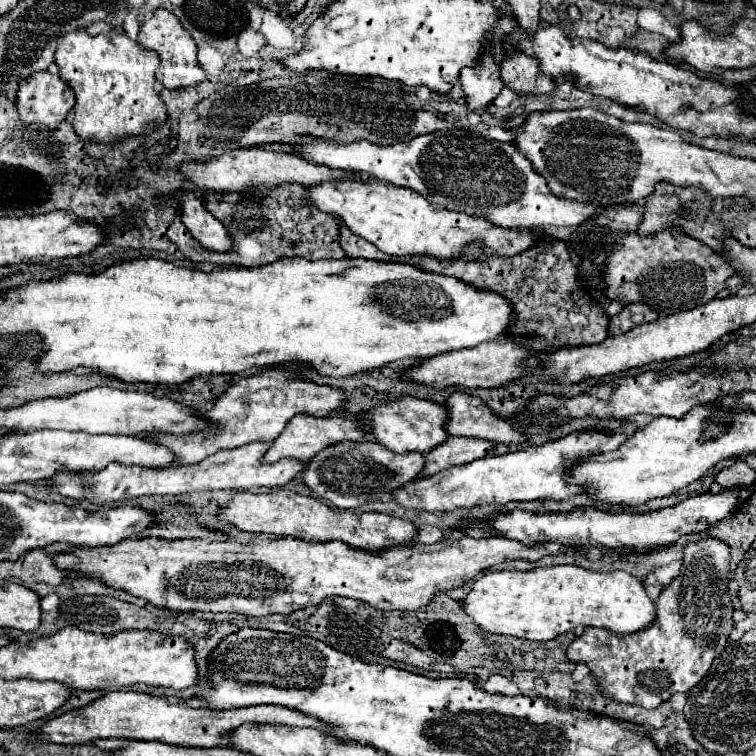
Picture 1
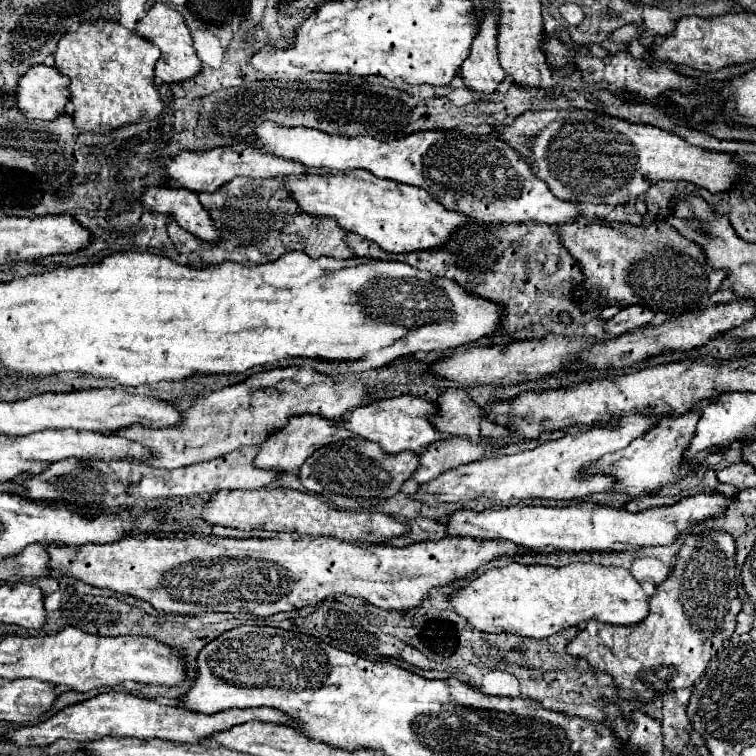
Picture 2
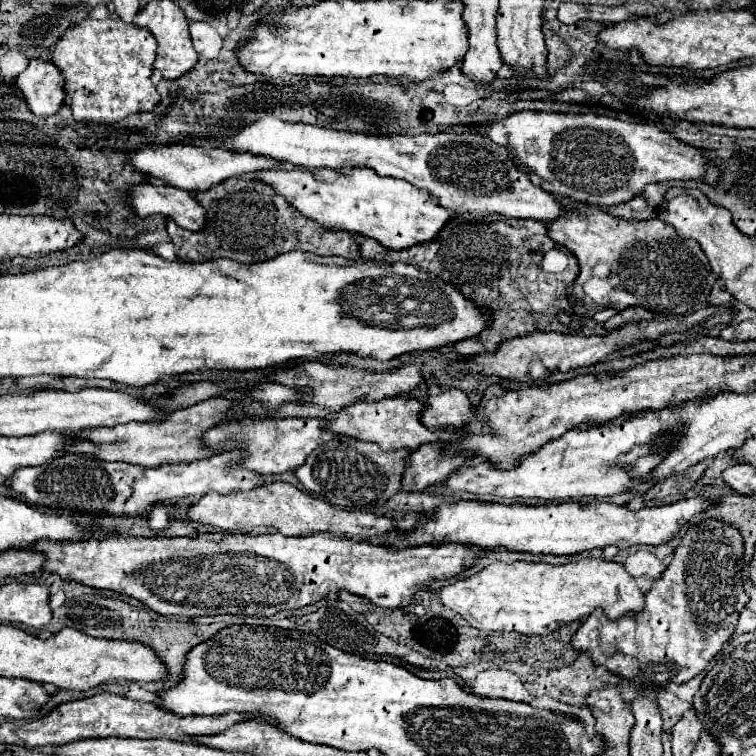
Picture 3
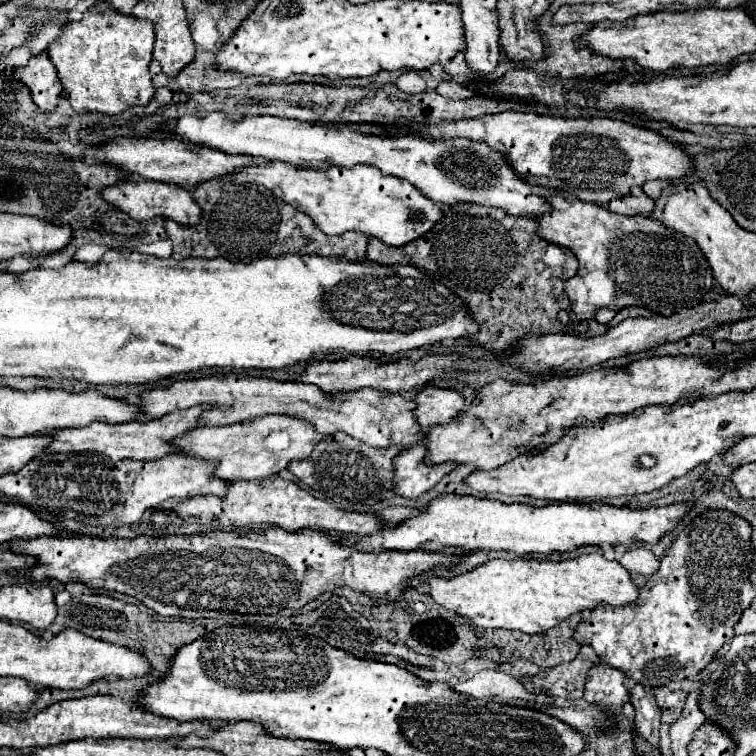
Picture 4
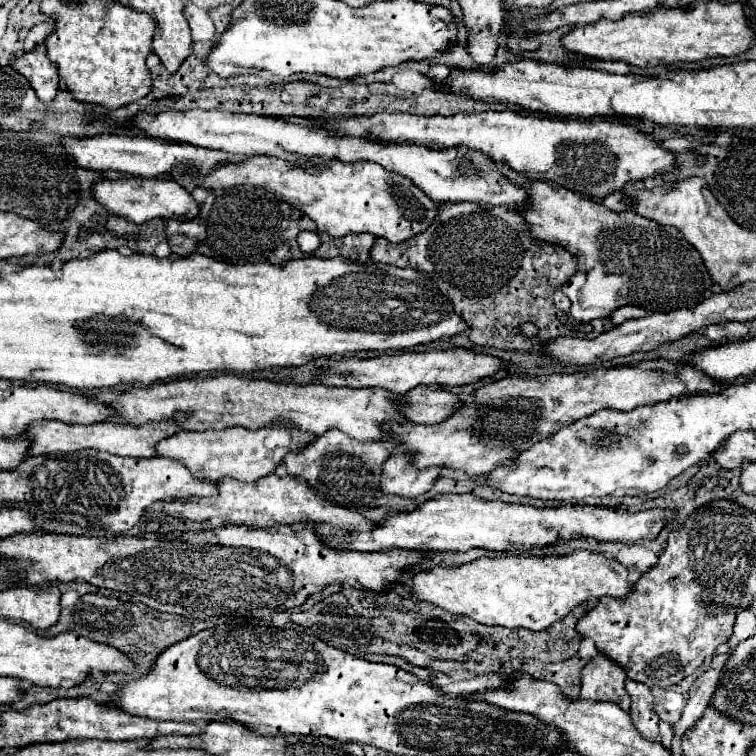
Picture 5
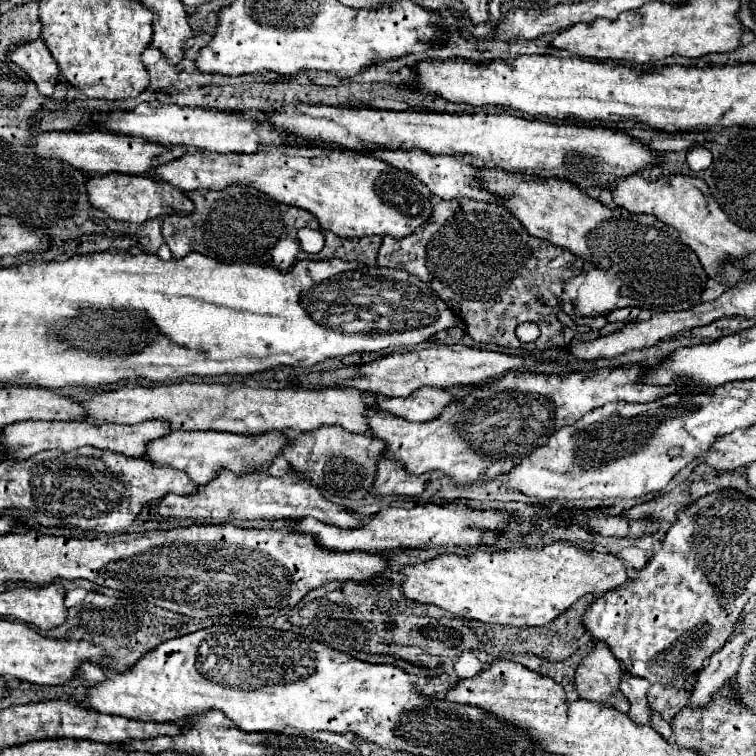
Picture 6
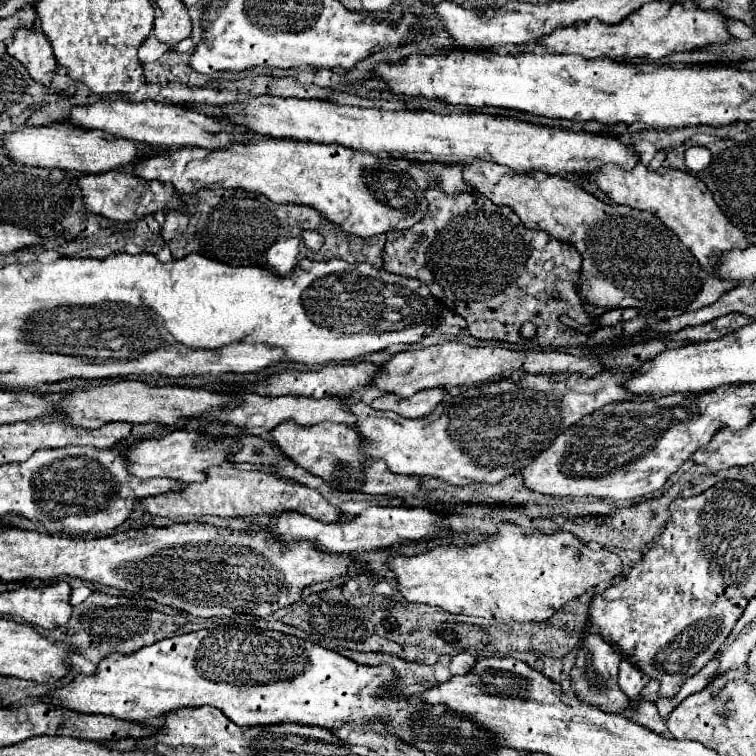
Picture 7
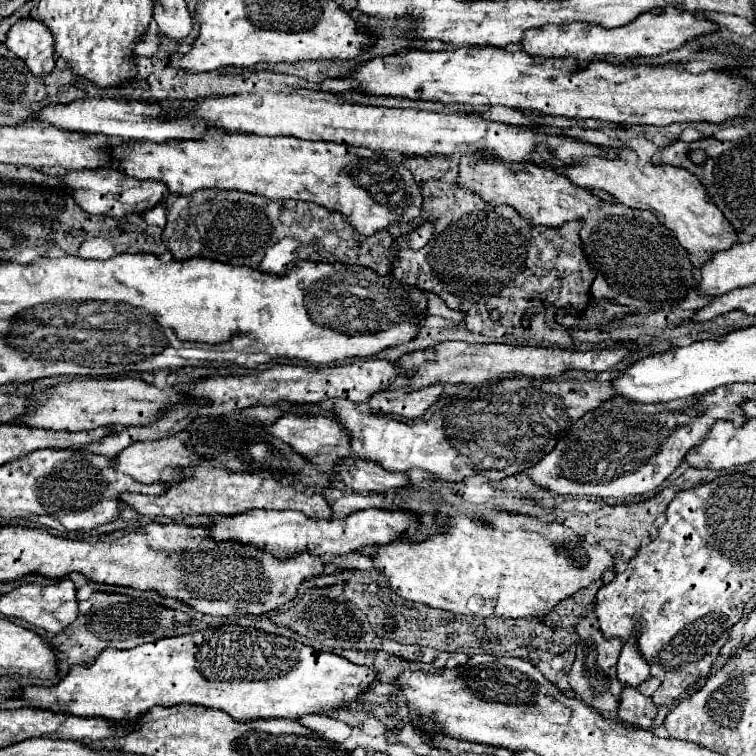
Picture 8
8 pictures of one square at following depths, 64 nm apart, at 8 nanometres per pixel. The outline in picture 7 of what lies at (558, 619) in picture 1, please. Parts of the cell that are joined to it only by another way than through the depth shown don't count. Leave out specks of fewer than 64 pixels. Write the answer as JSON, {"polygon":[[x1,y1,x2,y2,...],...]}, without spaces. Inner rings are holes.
{"polygon":[[500,524,500,534,478,546,438,546,420,556,388,560,408,600,438,606,450,614,494,618,498,622,544,622,586,590,622,576,622,560,610,550,592,550,570,532,524,536,514,524]]}

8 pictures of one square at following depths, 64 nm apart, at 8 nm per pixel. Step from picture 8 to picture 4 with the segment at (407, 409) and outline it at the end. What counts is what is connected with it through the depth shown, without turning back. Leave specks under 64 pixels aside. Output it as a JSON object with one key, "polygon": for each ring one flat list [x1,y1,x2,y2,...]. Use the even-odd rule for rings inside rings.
{"polygon":[[426,386,414,400,418,402,416,420,422,428,448,424,464,412,464,396,458,390]]}

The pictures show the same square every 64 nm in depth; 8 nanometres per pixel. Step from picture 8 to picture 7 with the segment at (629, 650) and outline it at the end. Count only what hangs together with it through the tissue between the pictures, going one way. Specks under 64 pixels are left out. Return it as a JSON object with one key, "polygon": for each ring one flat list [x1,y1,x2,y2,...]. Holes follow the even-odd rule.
{"polygon":[[622,658,620,674,618,674,618,686,630,698,632,704,636,704,642,698,640,692,648,682,650,682,650,678,644,676,644,672,640,672,638,668,634,668,634,664,630,664,626,658]]}

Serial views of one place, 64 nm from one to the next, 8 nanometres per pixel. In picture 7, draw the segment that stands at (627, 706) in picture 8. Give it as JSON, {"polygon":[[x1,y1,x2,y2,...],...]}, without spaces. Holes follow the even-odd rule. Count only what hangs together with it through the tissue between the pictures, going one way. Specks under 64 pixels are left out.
{"polygon":[[640,700,636,706,630,704,630,708,626,710,626,716,630,716,630,720,642,724,642,726,648,726,650,730,658,732,658,734,666,734,668,728,664,724,664,720,660,718,658,710,654,704,646,702,646,700]]}

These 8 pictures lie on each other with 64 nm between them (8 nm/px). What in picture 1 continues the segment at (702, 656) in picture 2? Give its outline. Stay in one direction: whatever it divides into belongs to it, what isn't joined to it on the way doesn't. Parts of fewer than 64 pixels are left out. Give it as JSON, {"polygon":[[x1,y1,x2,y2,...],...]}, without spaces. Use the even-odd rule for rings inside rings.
{"polygon":[[702,540,696,544,688,544,682,574,670,586,666,586,660,598,656,600,658,616,652,628,636,632,636,636,612,636,612,632,604,632,600,628,586,628,584,634,568,646,568,660,574,664,584,662,590,668,592,676,598,680,600,692,606,698,618,702,638,704,642,708,656,708,666,702,672,694,688,692,706,676,708,668,712,666,712,660,722,652,722,648,726,646,726,638,734,628,734,606,726,590,730,582,728,570,728,546,724,542]]}

